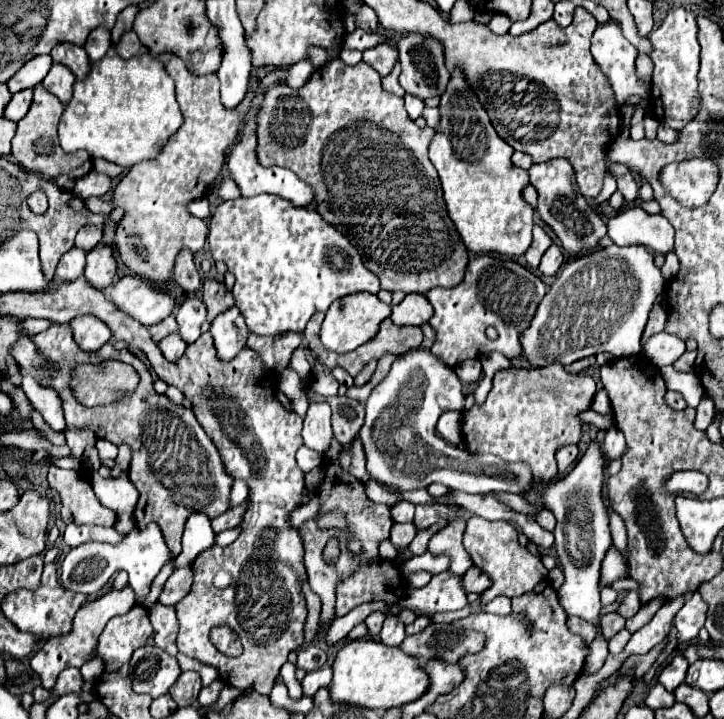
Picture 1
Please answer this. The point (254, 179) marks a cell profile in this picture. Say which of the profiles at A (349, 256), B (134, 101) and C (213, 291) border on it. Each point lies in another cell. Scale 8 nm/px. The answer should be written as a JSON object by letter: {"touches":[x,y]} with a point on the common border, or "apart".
{"A":{"touches":[277,195]},"B":"apart","C":"apart"}

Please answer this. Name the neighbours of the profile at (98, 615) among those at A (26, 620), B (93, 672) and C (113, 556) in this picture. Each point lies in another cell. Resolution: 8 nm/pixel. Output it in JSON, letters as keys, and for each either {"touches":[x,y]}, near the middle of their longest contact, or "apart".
{"A":{"touches":[71,627]},"B":{"touches":[86,661]},"C":{"touches":[133,590]}}

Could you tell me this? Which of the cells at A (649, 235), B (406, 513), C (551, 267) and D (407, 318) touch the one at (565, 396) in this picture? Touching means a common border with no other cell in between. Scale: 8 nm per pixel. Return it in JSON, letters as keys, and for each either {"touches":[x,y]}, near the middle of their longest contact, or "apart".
{"A":"apart","B":"apart","C":"apart","D":"apart"}

